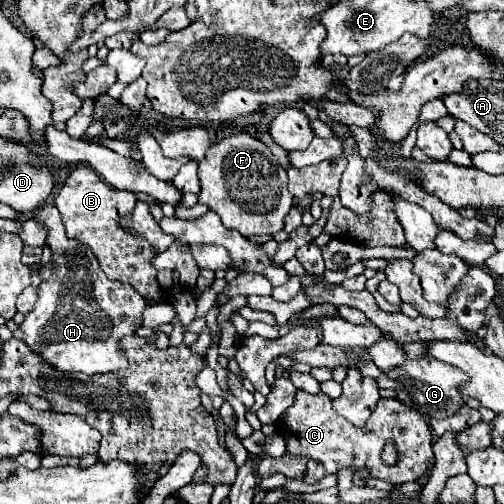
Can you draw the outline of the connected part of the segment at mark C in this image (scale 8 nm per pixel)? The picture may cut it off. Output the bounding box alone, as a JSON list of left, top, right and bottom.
[278,391,434,485]

